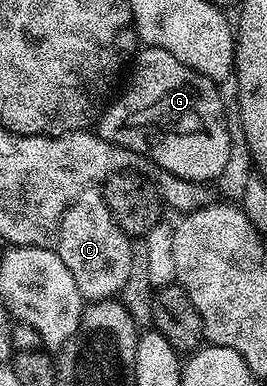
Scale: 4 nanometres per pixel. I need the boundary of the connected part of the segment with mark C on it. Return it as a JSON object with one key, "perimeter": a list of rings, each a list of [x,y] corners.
{"perimeter":[[[87,186],[66,208],[58,227],[56,251],[68,266],[83,301],[97,302],[117,297],[123,291],[131,270],[131,237],[112,218],[102,188]]]}

